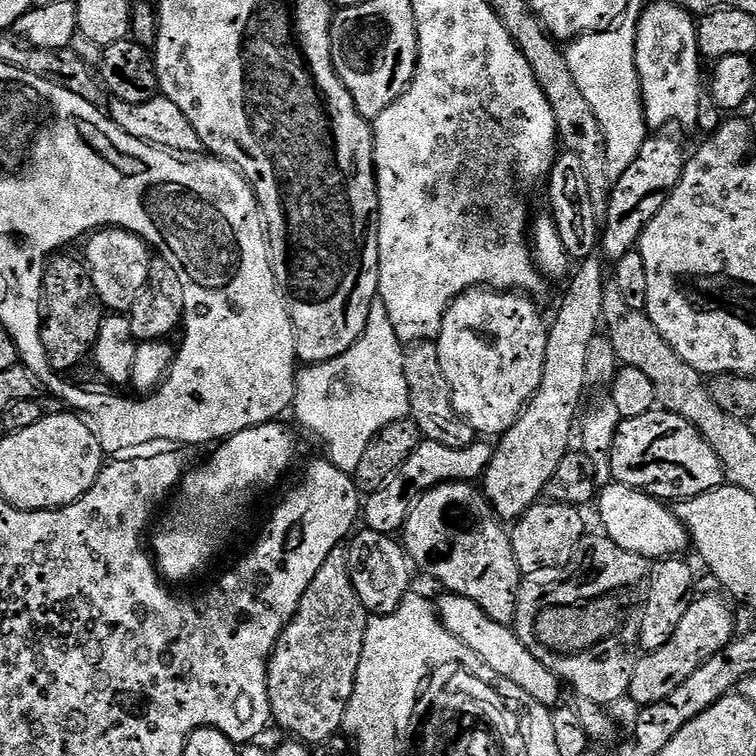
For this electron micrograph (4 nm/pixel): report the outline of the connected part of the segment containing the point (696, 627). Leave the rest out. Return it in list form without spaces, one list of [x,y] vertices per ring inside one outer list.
[[[697,595],[682,617],[682,622],[678,622],[674,638],[670,638],[666,646],[658,646],[658,650],[641,655],[640,661],[634,666],[634,678],[630,678],[628,691],[630,700],[636,706],[662,702],[662,698],[678,690],[678,686],[682,686],[682,682],[686,682],[686,678],[690,678],[690,674],[702,666],[702,662],[721,652],[734,639],[738,629],[736,616],[732,613],[733,605],[723,595],[720,596]]]

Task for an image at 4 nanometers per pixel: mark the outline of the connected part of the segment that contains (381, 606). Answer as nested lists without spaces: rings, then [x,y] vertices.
[[[360,530],[347,541],[350,582],[358,590],[358,598],[369,613],[385,616],[394,614],[405,596],[409,595],[412,584],[413,565],[408,559],[403,543],[396,536],[387,536],[367,530]]]

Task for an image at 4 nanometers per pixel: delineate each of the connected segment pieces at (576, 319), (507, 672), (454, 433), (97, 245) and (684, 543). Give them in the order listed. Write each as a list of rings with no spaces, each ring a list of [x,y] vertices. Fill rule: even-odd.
[[[589,258],[579,265],[580,268],[571,273],[567,281],[568,289],[560,300],[560,309],[556,317],[548,324],[548,341],[546,342],[546,366],[542,366],[542,382],[534,394],[534,398],[524,409],[518,422],[499,437],[493,449],[491,462],[482,477],[482,491],[493,507],[493,513],[504,522],[514,522],[523,516],[532,504],[537,503],[545,493],[551,475],[558,468],[562,458],[571,449],[570,438],[574,436],[576,421],[574,416],[581,404],[585,403],[584,388],[589,387],[586,378],[586,353],[590,342],[598,335],[602,328],[604,315],[602,314],[602,298],[606,281],[604,268],[599,259]]]
[[[440,594],[440,597],[435,597],[434,603],[436,615],[448,627],[448,632],[454,634],[458,642],[470,646],[470,650],[474,650],[474,654],[478,654],[478,658],[482,658],[482,662],[494,670],[494,674],[502,674],[506,682],[514,682],[518,690],[526,690],[526,694],[533,696],[544,708],[551,710],[561,703],[561,681],[549,668],[542,666],[542,662],[538,662],[538,658],[534,658],[526,646],[522,646],[515,627],[494,622],[494,618],[490,618],[490,614],[486,614],[478,602],[470,602],[470,598]]]
[[[435,343],[411,345],[404,354],[404,369],[406,370],[406,386],[410,390],[410,406],[412,407],[410,416],[419,426],[421,437],[442,442],[442,446],[455,448],[465,448],[477,443],[478,434],[454,410],[452,391],[446,382],[446,374],[442,374]]]
[[[109,227],[91,233],[86,243],[84,262],[102,305],[109,311],[128,312],[151,279],[152,252],[148,244],[125,228]]]
[[[609,482],[599,489],[594,509],[600,515],[603,535],[609,536],[622,550],[630,550],[643,560],[659,562],[679,557],[689,551],[690,541],[684,523],[665,501],[657,500],[646,492],[637,492],[625,484]]]

